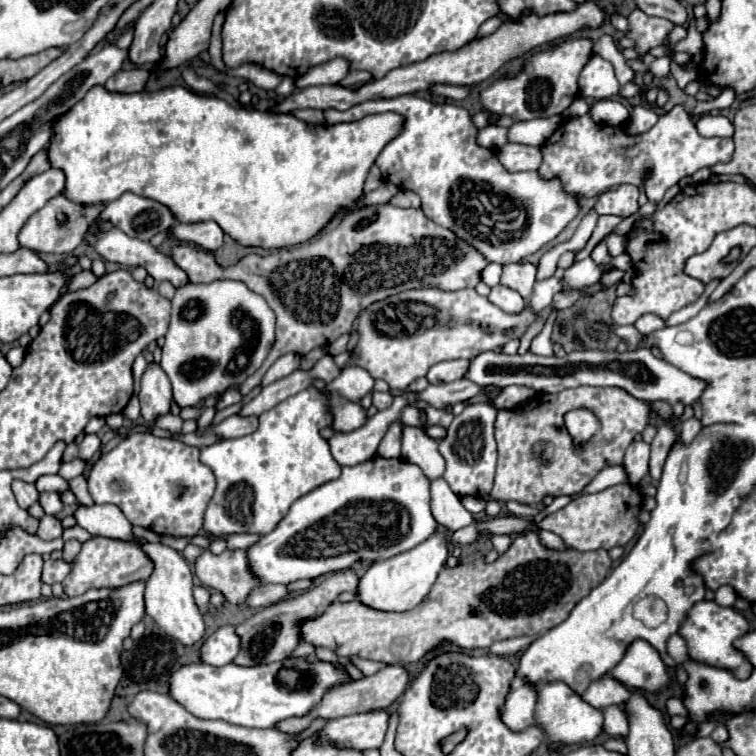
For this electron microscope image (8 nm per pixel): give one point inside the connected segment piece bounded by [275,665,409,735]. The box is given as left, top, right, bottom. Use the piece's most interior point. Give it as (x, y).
(379, 691)

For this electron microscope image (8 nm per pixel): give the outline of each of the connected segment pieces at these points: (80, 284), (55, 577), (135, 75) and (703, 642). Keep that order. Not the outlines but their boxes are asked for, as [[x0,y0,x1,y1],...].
[[67,271,98,292],[41,559,71,585],[105,67,149,93],[679,601,751,677]]

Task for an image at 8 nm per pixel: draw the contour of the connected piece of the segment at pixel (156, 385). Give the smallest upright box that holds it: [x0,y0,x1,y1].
[139,363,173,423]

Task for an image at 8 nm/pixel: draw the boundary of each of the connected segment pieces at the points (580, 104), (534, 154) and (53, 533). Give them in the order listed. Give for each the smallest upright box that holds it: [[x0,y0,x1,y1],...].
[[565,97,589,119],[497,143,543,171],[37,515,61,541]]

